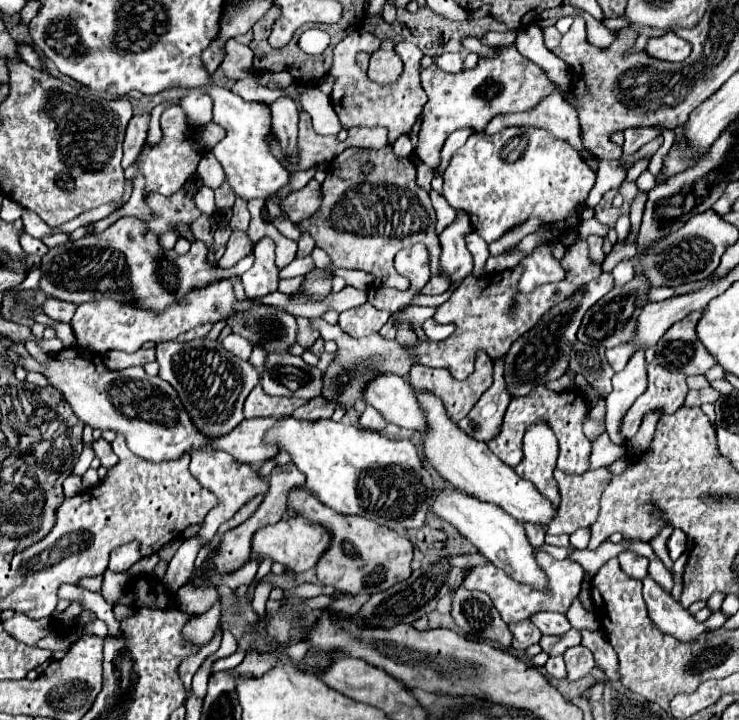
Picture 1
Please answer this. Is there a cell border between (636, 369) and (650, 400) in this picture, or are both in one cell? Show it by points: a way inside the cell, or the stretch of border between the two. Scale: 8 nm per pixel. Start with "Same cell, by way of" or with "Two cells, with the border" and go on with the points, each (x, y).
Two cells, with the border (626, 440), (621, 433), (622, 422), (631, 405), (647, 390), (648, 364)

